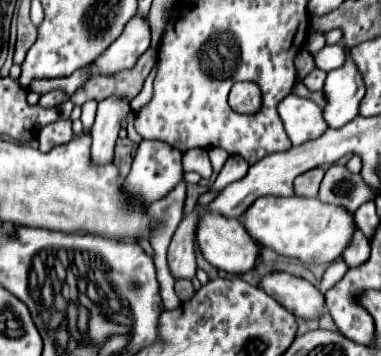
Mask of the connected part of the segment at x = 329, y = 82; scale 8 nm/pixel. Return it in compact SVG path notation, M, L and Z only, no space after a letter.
M345 46L345 64L337 70L331 70L325 80L327 106L323 108L323 118L329 128L343 126L359 114L359 105L365 96L365 84L361 72L353 60L349 60L349 48Z

